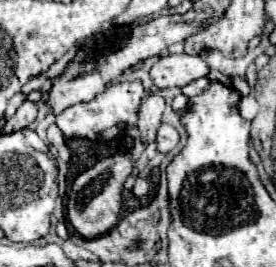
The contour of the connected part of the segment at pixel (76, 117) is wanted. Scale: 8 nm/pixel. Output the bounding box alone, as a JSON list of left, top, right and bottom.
[57,82,145,140]

